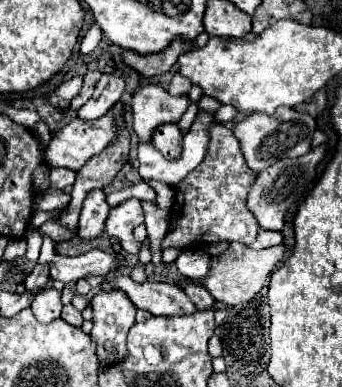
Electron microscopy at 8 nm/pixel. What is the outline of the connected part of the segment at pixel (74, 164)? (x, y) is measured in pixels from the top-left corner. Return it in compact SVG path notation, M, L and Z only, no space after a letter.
M115 104L109 114L105 114L103 118L99 120L93 120L93 122L83 122L79 118L73 118L69 124L65 124L55 136L53 140L49 142L49 148L45 152L45 164L49 168L69 168L69 170L79 170L93 154L99 154L109 142L113 142L117 138L115 134L115 126L113 126L113 120L117 116L123 114L123 108L119 104Z

